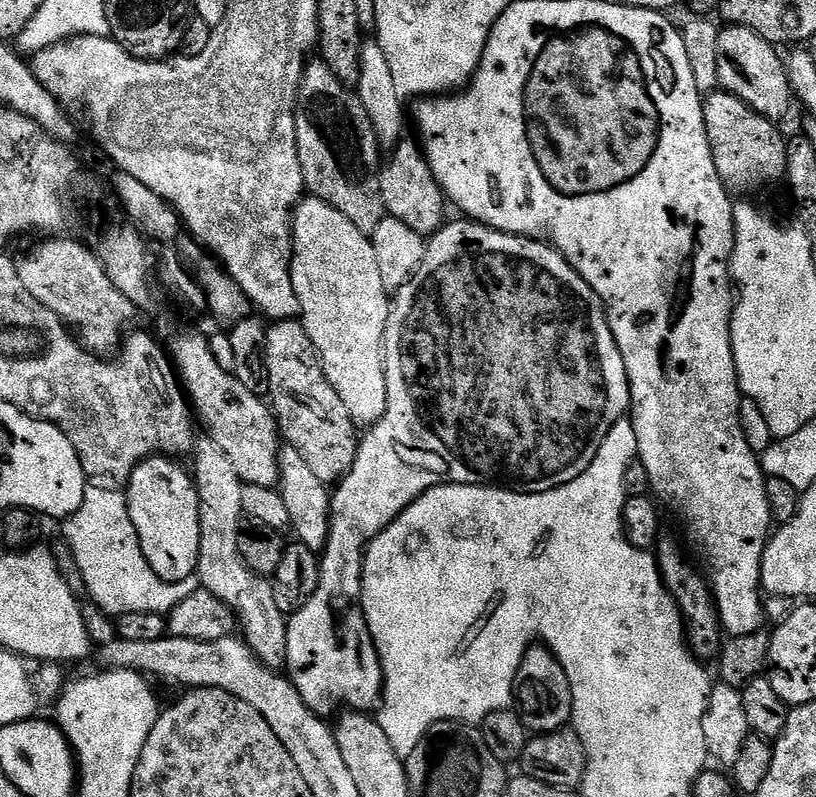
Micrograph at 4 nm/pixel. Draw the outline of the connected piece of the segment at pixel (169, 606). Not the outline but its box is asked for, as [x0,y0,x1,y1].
[62,486,198,618]

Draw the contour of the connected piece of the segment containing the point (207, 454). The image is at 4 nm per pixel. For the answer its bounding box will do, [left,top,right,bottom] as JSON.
[194,447,290,669]

